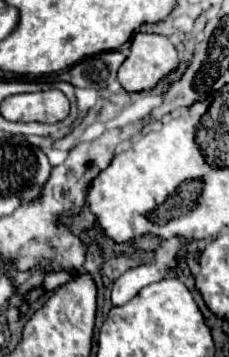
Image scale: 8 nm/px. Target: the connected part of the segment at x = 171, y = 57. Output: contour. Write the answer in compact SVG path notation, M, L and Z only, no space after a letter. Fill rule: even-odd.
M137 32L131 40L131 54L119 68L119 82L127 92L151 90L177 64L177 50L167 36Z

